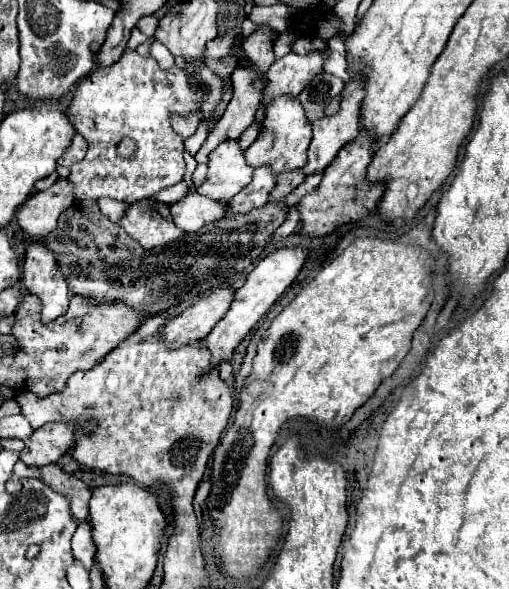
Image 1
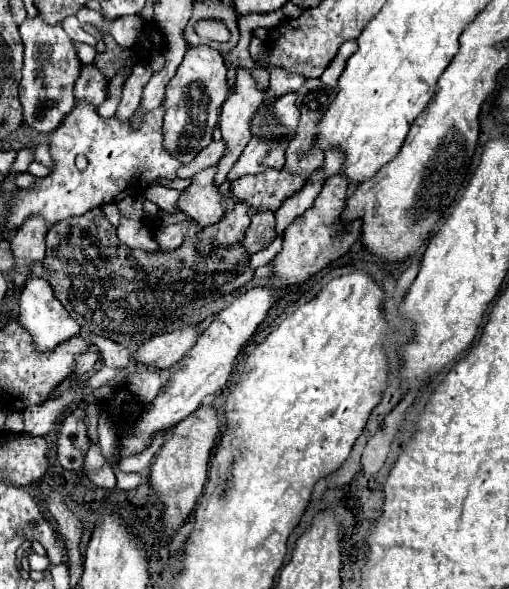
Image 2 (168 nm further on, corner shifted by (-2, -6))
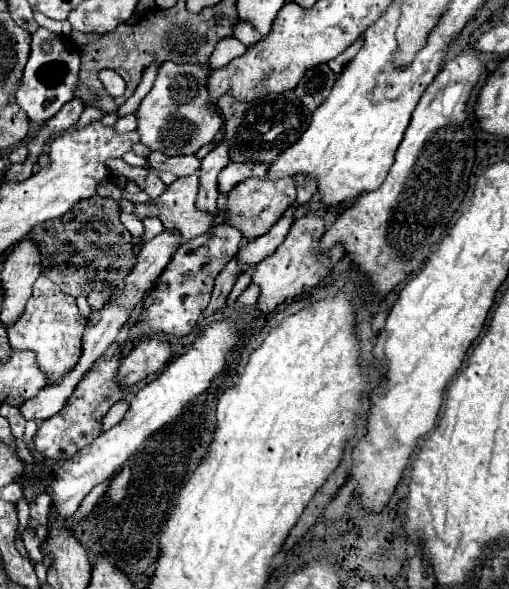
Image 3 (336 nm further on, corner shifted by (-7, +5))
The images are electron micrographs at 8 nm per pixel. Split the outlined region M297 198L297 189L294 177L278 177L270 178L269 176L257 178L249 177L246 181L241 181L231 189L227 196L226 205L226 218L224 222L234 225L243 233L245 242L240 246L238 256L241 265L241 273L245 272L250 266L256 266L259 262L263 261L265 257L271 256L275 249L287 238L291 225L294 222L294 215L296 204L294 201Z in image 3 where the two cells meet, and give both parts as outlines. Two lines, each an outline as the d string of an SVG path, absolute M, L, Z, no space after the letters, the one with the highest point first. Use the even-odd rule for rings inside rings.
M249 177L246 181L235 185L235 188L229 192L224 222L239 229L245 241L255 240L275 225L283 212L294 204L296 198L297 189L294 177Z
M296 204L290 205L282 217L278 219L267 233L255 240L245 241L239 248L238 256L241 265L241 273L245 272L250 266L256 266L265 257L271 256L275 249L287 238L291 225L294 222Z

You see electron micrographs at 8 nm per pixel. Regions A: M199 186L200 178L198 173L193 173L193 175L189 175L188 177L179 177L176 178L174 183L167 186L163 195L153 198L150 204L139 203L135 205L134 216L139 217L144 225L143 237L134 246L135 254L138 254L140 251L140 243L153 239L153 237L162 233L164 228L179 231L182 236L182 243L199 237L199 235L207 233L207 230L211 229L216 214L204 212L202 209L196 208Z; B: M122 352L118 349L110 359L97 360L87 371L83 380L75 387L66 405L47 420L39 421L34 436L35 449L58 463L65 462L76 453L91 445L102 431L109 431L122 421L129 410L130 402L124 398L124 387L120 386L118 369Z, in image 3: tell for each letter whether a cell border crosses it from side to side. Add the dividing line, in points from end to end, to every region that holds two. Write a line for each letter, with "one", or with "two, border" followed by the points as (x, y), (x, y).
A: two, border (142, 220), (147, 216), (156, 216), (164, 227)
B: two, border (123, 398), (121, 397), (116, 401), (102, 417), (102, 430)

